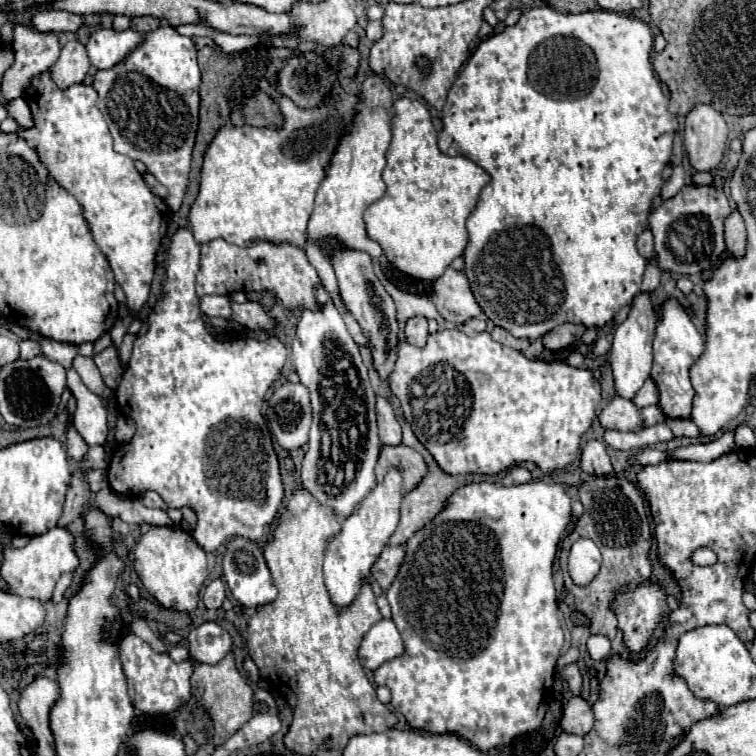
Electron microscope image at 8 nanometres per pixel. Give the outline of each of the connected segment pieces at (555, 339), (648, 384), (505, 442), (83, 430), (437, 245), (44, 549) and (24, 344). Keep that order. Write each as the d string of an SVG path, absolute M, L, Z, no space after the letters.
M561 325L559 329L553 329L551 333L547 333L547 337L543 337L543 345L549 351L565 349L571 343L575 343L583 335L583 331L585 331L583 325Z
M651 377L645 381L645 385L639 389L639 393L635 393L631 403L637 405L639 409L659 403L659 391L657 391L657 385L655 385L655 381Z
M445 329L439 333L429 335L425 347L415 347L407 341L399 341L397 347L397 363L393 373L387 377L387 385L391 389L391 393L401 401L401 409L405 419L409 421L415 437L421 441L421 445L433 455L433 459L437 461L437 465L447 473L447 475L463 475L463 473L479 473L479 475L497 475L503 469L511 467L513 463L523 463L523 461L533 461L539 469L543 469L543 473L551 473L555 469L563 469L569 463L575 461L577 453L579 453L579 443L581 443L581 435L585 431L589 431L597 409L599 409L599 401L601 401L601 389L599 389L599 379L601 379L603 369L597 371L587 371L587 369L575 369L569 367L563 361L537 361L537 359L527 359L521 351L505 347L497 341L491 339L491 335L487 331L477 333L475 337L469 337L457 329Z
M75 369L67 371L67 387L77 399L75 427L87 441L87 445L105 445L107 441L107 409L101 403L101 397L91 393Z
M397 99L391 113L393 139L383 169L387 191L365 211L367 235L383 247L391 265L399 271L415 279L433 281L463 253L467 245L465 221L473 213L489 177L471 159L449 157L437 149L437 131L431 115L417 99Z
M53 527L45 535L33 537L23 549L5 549L5 559L1 565L1 577L9 583L11 593L21 597L31 597L39 601L49 601L57 579L77 567L77 557L73 553L73 537L67 529Z
M31 339L21 341L21 359L31 359L37 355L41 355L41 343L39 341L31 341Z

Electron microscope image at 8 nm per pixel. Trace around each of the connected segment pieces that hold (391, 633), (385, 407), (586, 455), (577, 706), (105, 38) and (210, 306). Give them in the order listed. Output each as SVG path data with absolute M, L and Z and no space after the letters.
M381 619L379 623L375 623L367 631L357 651L363 669L369 671L375 671L379 665L383 665L393 657L399 657L401 653L403 653L403 641L391 619Z
M377 397L375 403L375 411L377 411L377 425L379 425L379 437L383 445L397 445L401 443L401 427L395 419L393 407L389 405L389 401L385 397Z
M591 439L585 443L581 453L581 469L591 475L611 475L613 467L607 455L607 445L603 441Z
M571 697L569 703L563 709L561 717L561 729L563 733L573 733L573 735L587 735L593 727L593 713L591 707L583 697Z
M97 29L87 41L87 53L91 65L97 69L111 69L121 63L131 51L141 47L145 37L133 29L115 31L115 29Z
M205 295L199 299L199 309L209 315L209 317L223 317L223 319L231 319L233 311L231 311L231 303L227 297L219 297L219 295Z

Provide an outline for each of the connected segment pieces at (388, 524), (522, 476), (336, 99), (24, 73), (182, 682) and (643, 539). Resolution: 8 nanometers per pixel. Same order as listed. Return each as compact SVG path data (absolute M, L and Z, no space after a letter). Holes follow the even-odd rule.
M391 467L383 479L377 483L367 497L357 505L357 509L343 521L341 531L327 541L325 547L325 585L335 605L347 607L359 593L359 583L363 577L369 577L371 565L381 555L387 539L393 535L399 523L399 505L401 505L401 473Z
M515 465L507 471L507 475L503 477L503 485L517 485L517 483L529 483L531 481L531 473L523 467L523 465Z
M337 85L319 109L299 109L287 97L277 97L275 101L285 115L285 127L281 131L255 129L249 125L223 127L217 131L205 151L199 195L189 211L191 231L199 245L213 239L225 239L227 243L247 247L253 241L267 239L273 243L289 241L301 247L309 263L315 267L321 283L331 293L333 303L345 317L347 331L357 345L365 345L369 343L369 337L345 311L337 295L339 291L331 263L307 239L307 221L313 211L315 193L325 177L325 167L329 165L339 137L351 121L357 95L347 93L341 85Z
M13 23L13 49L15 65L3 77L3 97L15 99L23 95L27 81L35 73L47 71L61 53L57 33L41 33L29 25Z
M129 631L121 641L121 663L123 671L127 675L129 685L129 697L135 709L139 709L145 715L157 715L157 713L171 713L177 711L181 705L185 705L193 693L191 693L191 673L197 665L193 659L185 659L181 663L175 663L167 653L157 653L151 649L149 643L139 639L133 631Z
M613 475L613 477L593 477L593 479L585 481L579 487L579 499L585 507L585 513L579 517L575 529L563 539L561 553L559 553L561 571L563 571L563 577L565 577L565 587L567 587L567 591L571 591L575 595L575 609L589 617L591 635L605 635L609 639L615 639L617 621L615 621L615 615L609 609L609 605L613 601L613 595L623 585L645 581L651 575L651 563L649 563L651 529L649 529L643 497L641 497L641 491L637 489L637 485L631 483L627 477ZM581 537L593 539L599 545L601 555L603 555L601 571L585 587L573 585L573 581L567 573L569 549Z

